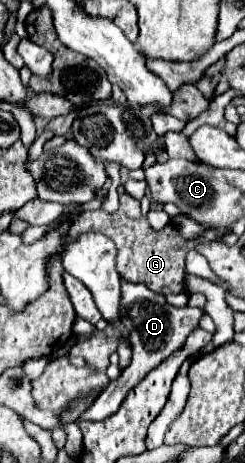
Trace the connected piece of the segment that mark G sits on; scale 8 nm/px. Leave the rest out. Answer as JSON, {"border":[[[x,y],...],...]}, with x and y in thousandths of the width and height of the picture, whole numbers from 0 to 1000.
{"border":[[[502,391],[478,404],[486,413],[486,451],[469,460],[429,460],[420,451],[396,456],[347,456],[331,464],[314,464],[314,473],[290,482],[282,495],[282,512],[322,512],[331,503],[429,503],[445,516],[461,516],[461,525],[486,538],[486,594],[527,607],[527,611],[584,611],[600,616],[616,629],[657,633],[665,620],[690,620],[706,633],[755,633],[755,555],[771,542],[796,538],[800,529],[829,523],[902,521],[902,512],[886,512],[886,503],[853,503],[829,499],[829,508],[796,521],[796,516],[755,516],[739,512],[739,499],[714,486],[682,486],[657,499],[616,495],[600,469],[576,464],[567,451],[567,434],[543,430],[527,417],[510,417],[502,408]]]}

